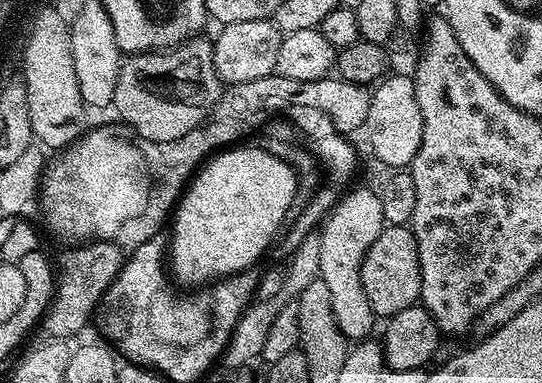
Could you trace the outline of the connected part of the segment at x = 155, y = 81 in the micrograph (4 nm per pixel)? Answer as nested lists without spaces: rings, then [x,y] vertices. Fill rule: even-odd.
[[[205,36],[168,50],[130,54],[121,63],[113,105],[122,123],[129,125],[145,142],[170,142],[187,136],[216,111],[223,83],[215,72],[213,43]]]

